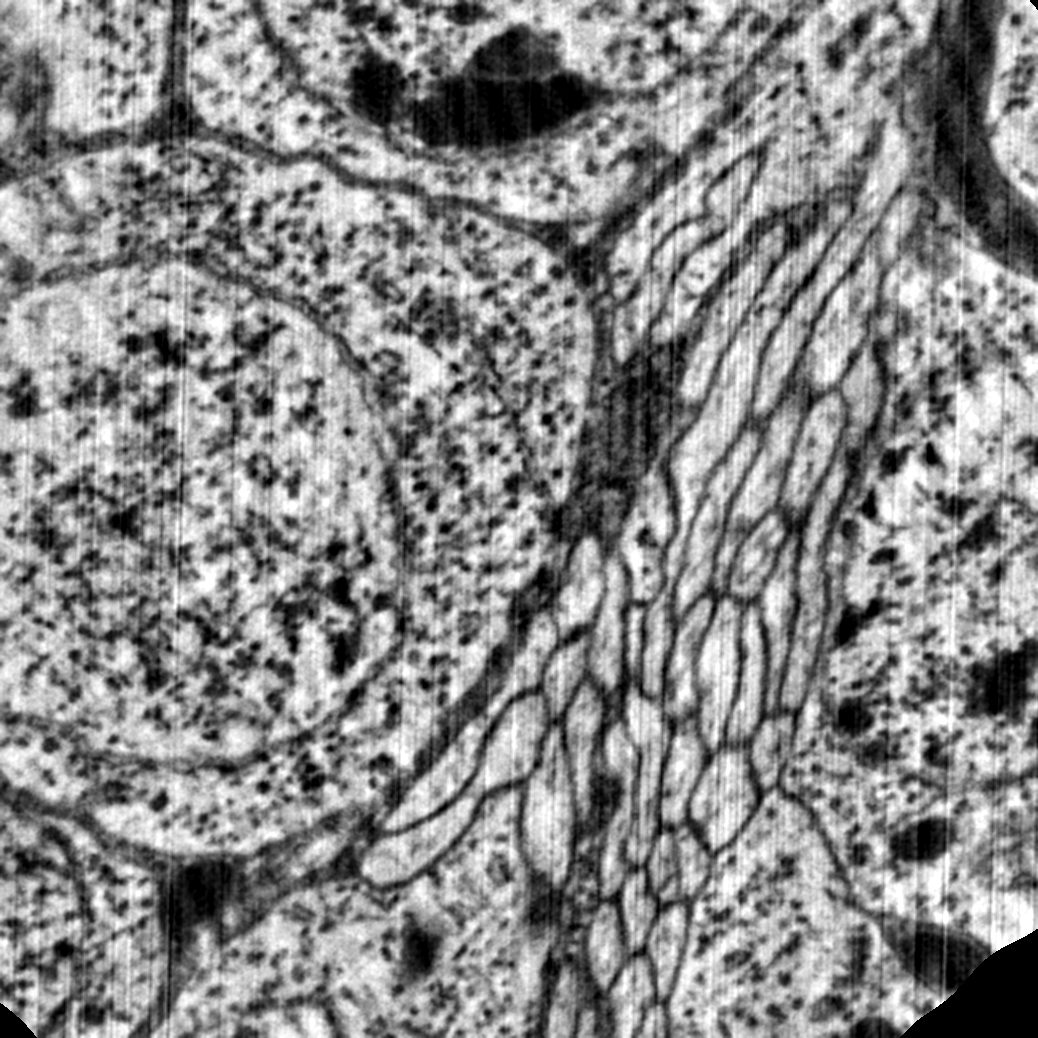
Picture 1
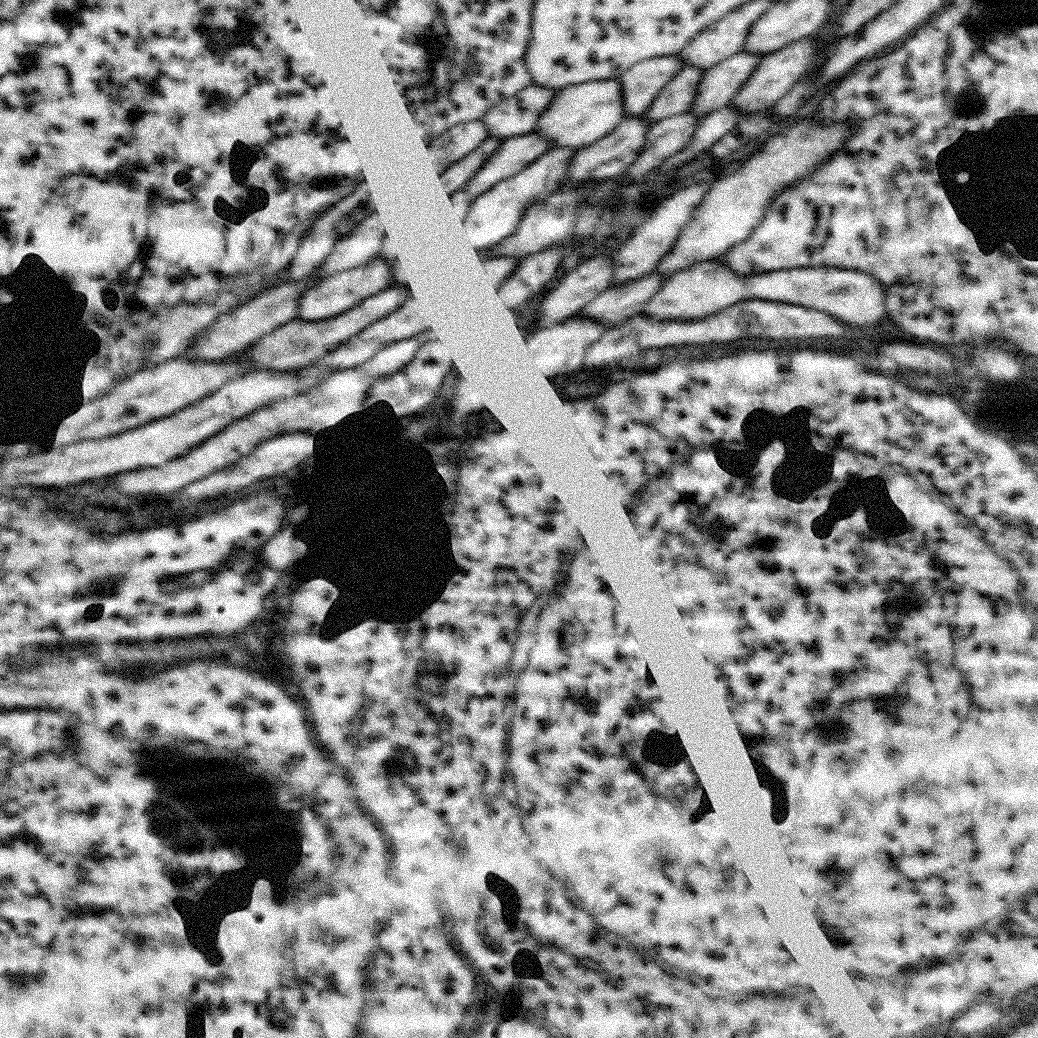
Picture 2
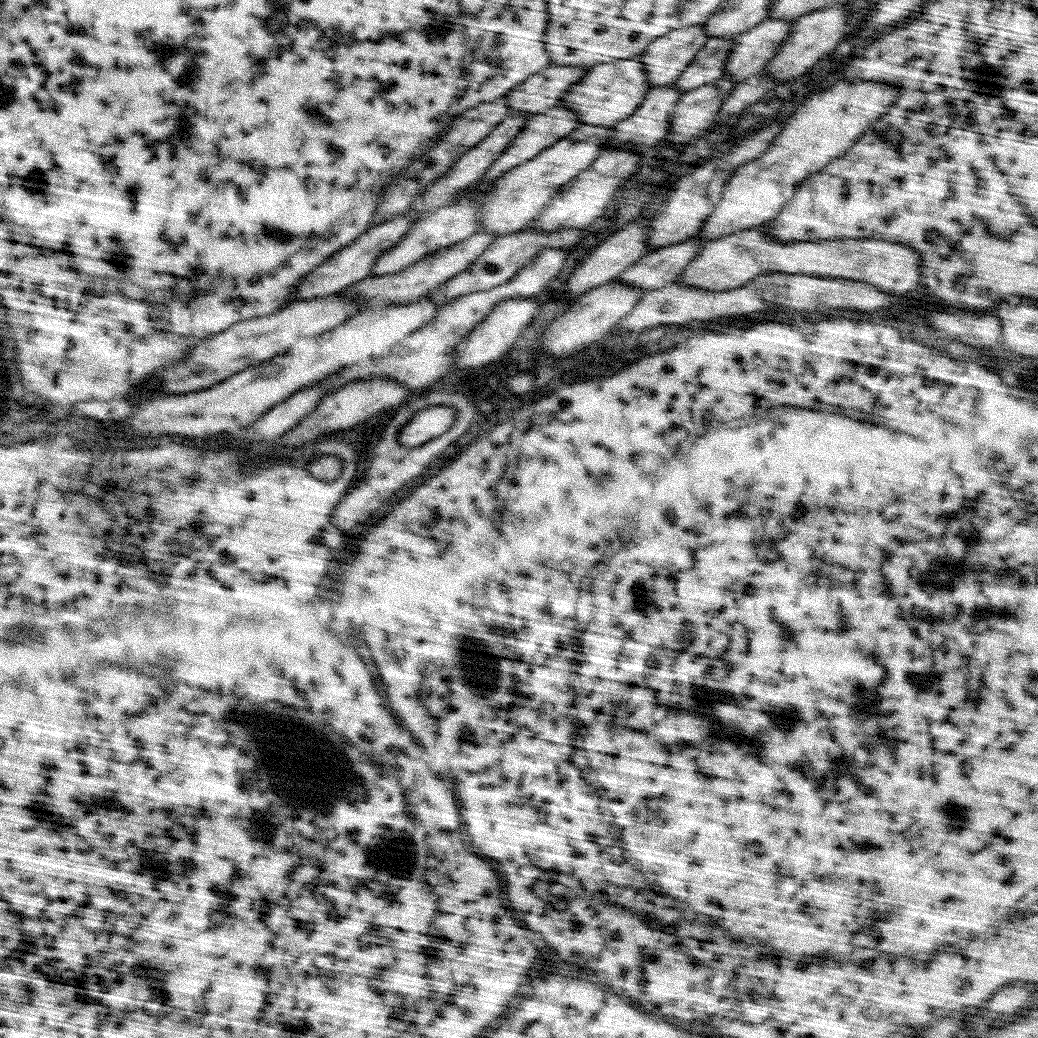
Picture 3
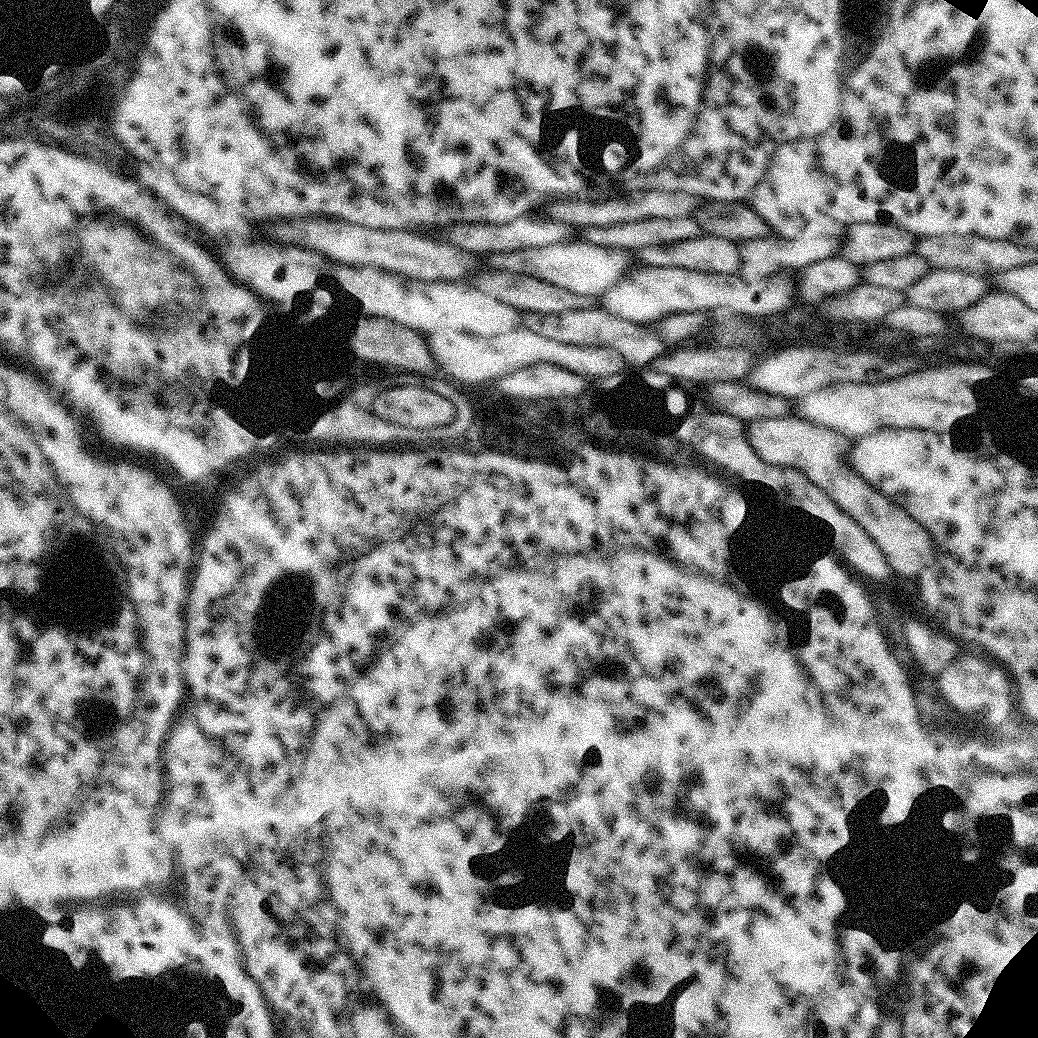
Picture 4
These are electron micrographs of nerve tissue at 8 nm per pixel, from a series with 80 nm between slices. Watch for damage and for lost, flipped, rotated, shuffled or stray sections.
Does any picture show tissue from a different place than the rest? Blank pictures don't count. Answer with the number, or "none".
none

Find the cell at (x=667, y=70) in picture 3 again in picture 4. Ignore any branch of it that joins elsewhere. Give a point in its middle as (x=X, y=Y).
(x=865, y=243)

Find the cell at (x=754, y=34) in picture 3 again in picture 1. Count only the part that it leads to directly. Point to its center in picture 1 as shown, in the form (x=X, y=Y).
(x=637, y=910)

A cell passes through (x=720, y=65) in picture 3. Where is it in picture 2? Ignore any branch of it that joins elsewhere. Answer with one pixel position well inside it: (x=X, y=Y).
(x=677, y=96)

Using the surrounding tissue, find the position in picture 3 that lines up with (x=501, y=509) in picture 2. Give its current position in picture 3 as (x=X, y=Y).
(x=563, y=471)

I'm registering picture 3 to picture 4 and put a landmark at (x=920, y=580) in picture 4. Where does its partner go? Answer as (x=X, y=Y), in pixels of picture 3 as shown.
(x=930, y=279)

